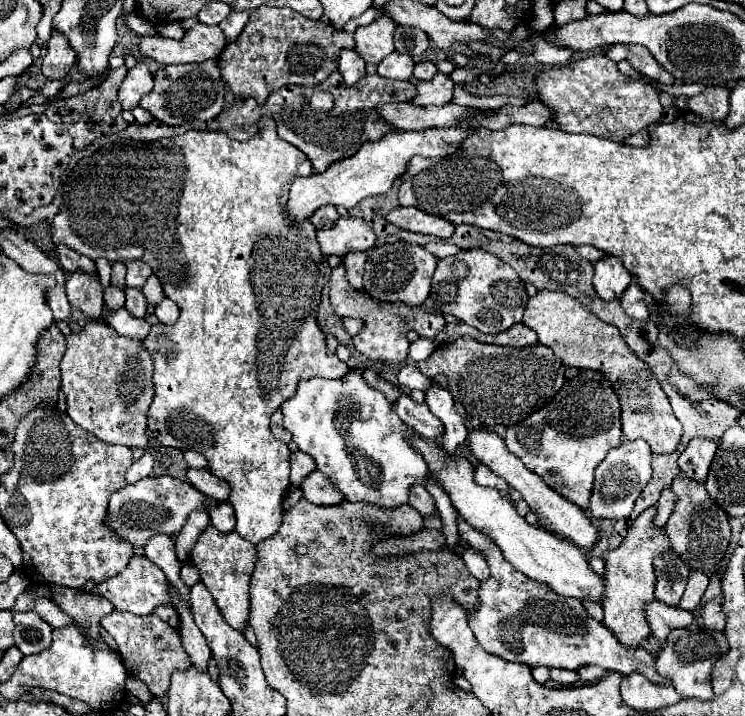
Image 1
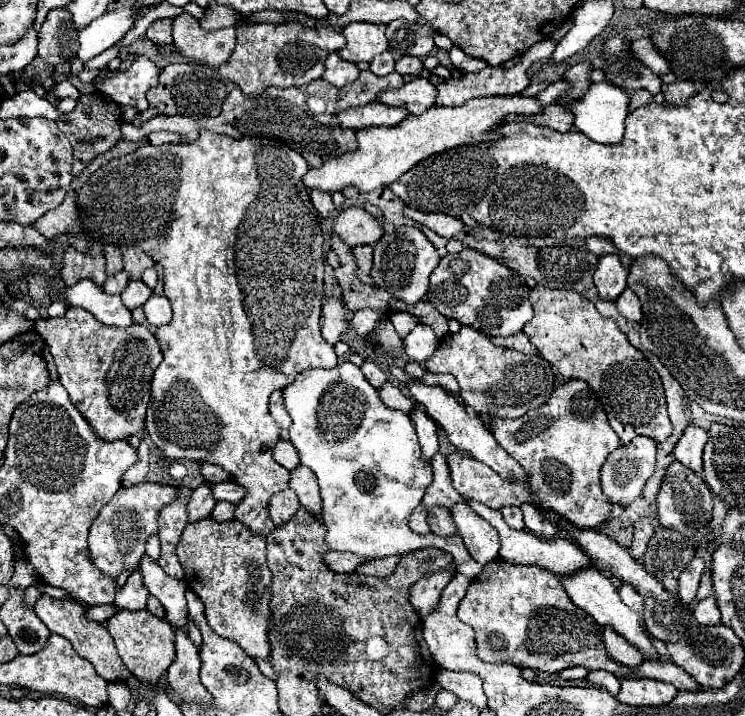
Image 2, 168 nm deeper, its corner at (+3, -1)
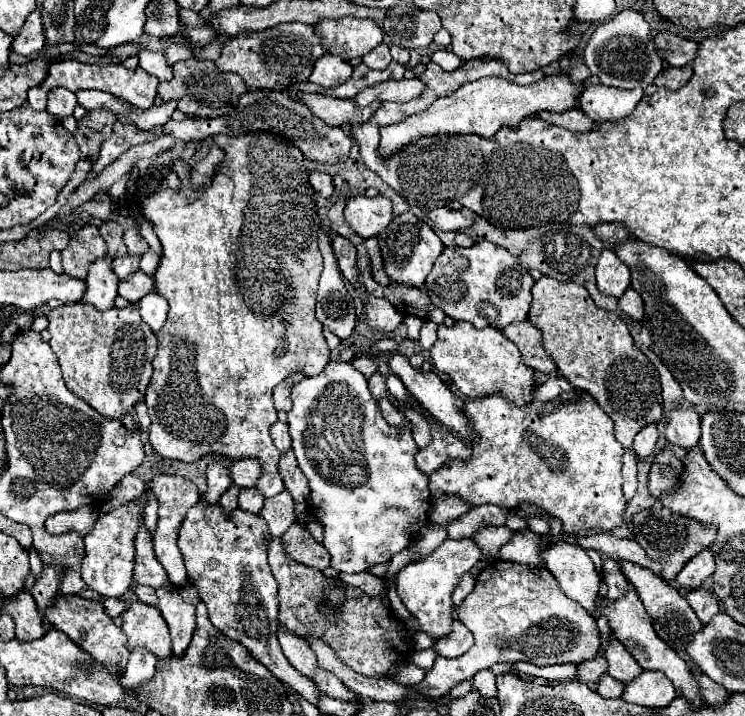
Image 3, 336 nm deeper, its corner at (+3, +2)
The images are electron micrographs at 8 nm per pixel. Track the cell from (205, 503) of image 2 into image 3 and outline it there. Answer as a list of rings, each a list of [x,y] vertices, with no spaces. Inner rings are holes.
[[[214,462],[208,466],[206,470],[206,480],[208,480],[208,490],[202,496],[204,502],[208,504],[218,504],[218,498],[228,490],[228,486],[232,484],[230,476],[228,476],[228,466],[224,462]]]

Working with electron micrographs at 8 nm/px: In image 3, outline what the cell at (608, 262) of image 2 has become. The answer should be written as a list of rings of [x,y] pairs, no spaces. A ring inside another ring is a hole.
[[[604,248],[602,256],[596,264],[596,282],[598,290],[606,296],[620,298],[626,288],[630,286],[630,270],[628,266],[616,256],[612,248]]]

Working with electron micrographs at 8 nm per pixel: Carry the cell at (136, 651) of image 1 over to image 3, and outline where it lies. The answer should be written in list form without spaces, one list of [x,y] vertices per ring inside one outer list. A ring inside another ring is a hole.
[[[134,602],[128,606],[128,610],[124,610],[120,618],[122,618],[122,632],[128,636],[126,644],[128,650],[144,648],[152,652],[158,660],[166,660],[172,656],[168,626],[156,606]]]

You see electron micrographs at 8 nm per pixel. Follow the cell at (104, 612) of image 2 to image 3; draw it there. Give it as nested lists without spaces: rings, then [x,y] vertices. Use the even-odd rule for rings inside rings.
[[[106,598],[106,600],[104,600],[104,612],[106,612],[110,618],[120,616],[124,610],[126,610],[126,602],[124,602],[124,600],[120,600],[120,598]]]

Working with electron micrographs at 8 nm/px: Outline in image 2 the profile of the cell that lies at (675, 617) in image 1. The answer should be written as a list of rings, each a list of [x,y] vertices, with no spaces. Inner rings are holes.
[[[622,583],[622,585],[618,587],[618,595],[620,595],[620,599],[622,599],[626,605],[634,607],[634,609],[642,615],[642,609],[644,609],[644,605],[642,605],[642,597],[638,597],[638,593],[636,593],[636,589],[634,589],[632,585]]]

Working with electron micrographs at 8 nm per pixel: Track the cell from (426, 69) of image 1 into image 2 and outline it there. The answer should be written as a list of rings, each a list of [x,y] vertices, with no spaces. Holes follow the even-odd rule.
[[[402,57],[394,67],[400,75],[418,75],[422,71],[422,61],[418,57]]]

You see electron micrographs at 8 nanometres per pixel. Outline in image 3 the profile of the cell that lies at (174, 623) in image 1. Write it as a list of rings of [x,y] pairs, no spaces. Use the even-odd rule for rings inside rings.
[[[136,586],[136,596],[138,596],[138,600],[140,602],[144,602],[144,604],[150,604],[150,606],[156,606],[158,604],[158,598],[156,598],[156,592],[152,590],[152,588],[148,588],[148,586]]]

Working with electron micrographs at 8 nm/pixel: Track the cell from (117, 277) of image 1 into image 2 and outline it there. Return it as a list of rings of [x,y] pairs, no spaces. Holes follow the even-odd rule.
[[[106,245],[104,255],[106,255],[106,273],[108,275],[114,275],[116,271],[122,271],[122,253],[120,253],[118,247]]]

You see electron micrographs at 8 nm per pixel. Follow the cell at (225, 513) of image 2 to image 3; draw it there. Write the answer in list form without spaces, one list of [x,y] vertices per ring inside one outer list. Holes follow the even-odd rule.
[[[230,486],[224,494],[222,494],[222,498],[220,498],[220,508],[222,508],[222,512],[226,514],[226,516],[230,516],[230,512],[234,510],[234,508],[238,508],[238,486]]]

